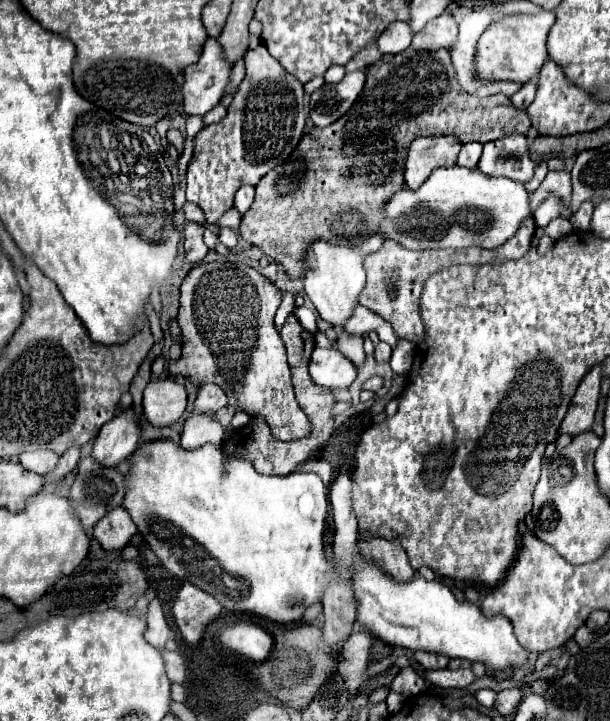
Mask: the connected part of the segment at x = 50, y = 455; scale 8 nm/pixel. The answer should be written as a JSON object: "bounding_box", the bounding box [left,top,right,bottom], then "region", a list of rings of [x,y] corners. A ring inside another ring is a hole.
{"bounding_box":[20,450,58,474],"region":[[[36,450],[36,452],[24,452],[20,454],[20,464],[36,474],[48,474],[58,464],[58,454],[50,450]]]}

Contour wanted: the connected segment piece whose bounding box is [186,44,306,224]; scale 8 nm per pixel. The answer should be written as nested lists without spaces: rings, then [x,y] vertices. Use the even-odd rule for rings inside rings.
[[[262,44],[256,50],[248,50],[244,60],[246,78],[228,114],[218,124],[210,124],[196,134],[194,156],[186,174],[186,200],[202,208],[208,224],[214,224],[234,206],[234,194],[240,186],[256,186],[276,164],[282,164],[304,132],[302,84]]]

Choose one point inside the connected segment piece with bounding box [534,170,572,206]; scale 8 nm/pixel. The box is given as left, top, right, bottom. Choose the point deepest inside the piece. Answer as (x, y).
(558, 182)

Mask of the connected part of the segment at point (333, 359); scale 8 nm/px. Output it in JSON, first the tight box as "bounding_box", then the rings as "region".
{"bounding_box":[310,348,356,388],"region":[[[314,348],[310,358],[310,376],[318,386],[350,388],[356,378],[356,366],[336,348]]]}

